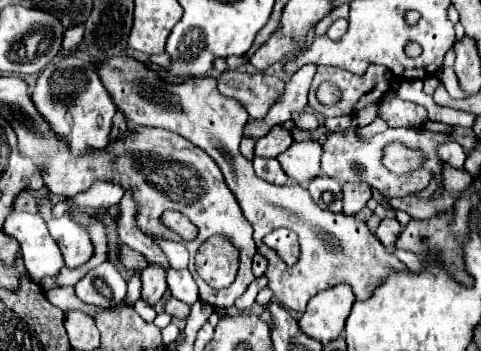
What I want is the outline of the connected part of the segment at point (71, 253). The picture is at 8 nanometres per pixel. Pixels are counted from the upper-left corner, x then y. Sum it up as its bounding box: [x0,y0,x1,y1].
[39,199,93,269]

